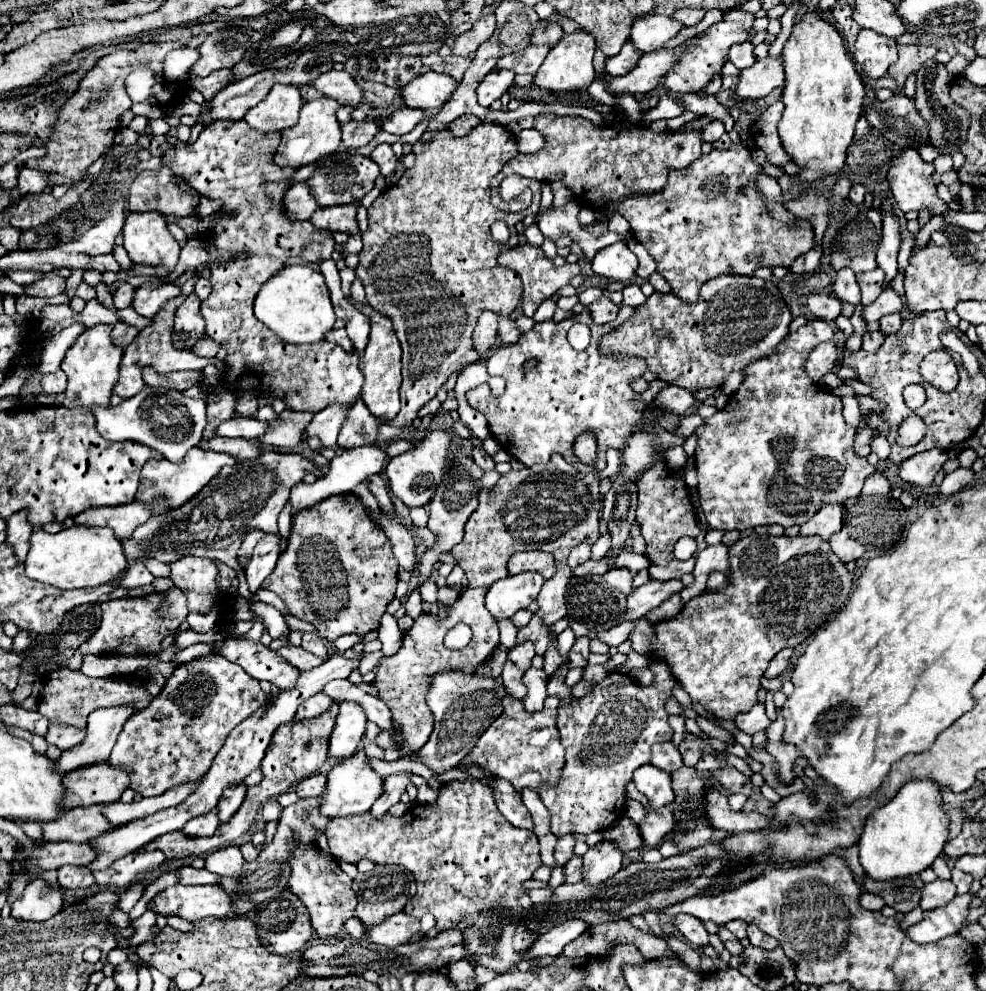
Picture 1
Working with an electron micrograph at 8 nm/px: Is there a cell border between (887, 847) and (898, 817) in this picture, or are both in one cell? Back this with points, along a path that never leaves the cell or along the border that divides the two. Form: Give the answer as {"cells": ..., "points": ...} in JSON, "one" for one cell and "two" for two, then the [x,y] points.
{"cells":"one","points":[[888,832]]}

